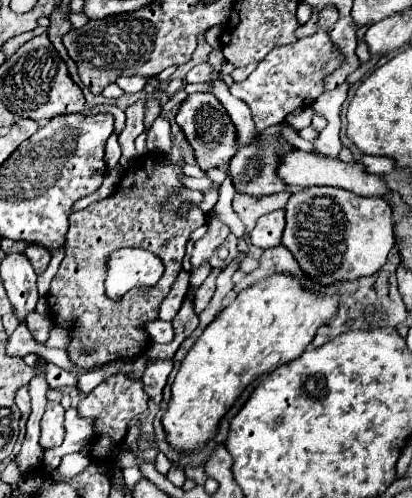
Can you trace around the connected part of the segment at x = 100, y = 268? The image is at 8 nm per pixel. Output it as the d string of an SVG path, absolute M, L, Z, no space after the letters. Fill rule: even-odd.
M171 145L171 151L165 155L141 155L123 173L119 189L111 197L95 201L83 211L71 213L65 259L51 281L51 297L47 297L47 301L59 321L75 319L75 337L67 353L77 367L91 369L115 361L117 357L133 359L147 349L149 337L143 331L143 325L157 319L159 303L165 299L175 275L179 273L191 233L207 221L207 213L197 207L203 201L203 193L187 189L181 181L185 175L183 165L183 151L177 145ZM175 187L181 187L181 191L175 193ZM183 201L191 201L195 207L187 217L177 217L175 209ZM125 247L139 247L161 257L165 263L165 275L155 287L151 287L151 291L133 291L131 297L113 301L107 299L103 285L107 277L107 255Z

